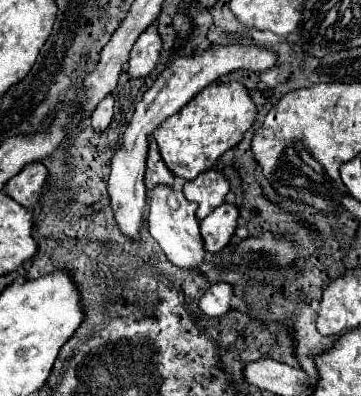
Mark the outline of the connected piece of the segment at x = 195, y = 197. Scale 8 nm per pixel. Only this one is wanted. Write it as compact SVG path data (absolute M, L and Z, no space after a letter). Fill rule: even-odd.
M209 169L203 175L183 185L185 197L199 205L197 219L207 217L215 207L219 207L225 201L225 195L229 191L231 191L229 179L221 171L215 171L215 169Z

